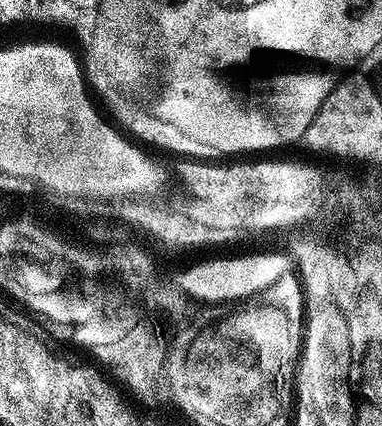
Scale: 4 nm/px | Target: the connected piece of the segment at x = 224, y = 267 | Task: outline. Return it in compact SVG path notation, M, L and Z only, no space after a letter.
M255 251L246 252L247 255L233 255L231 257L217 257L201 261L195 265L182 268L181 283L187 287L191 299L198 297L209 303L235 301L249 297L255 293L262 294L265 289L273 285L279 277L294 270L291 263L292 252L289 251Z

